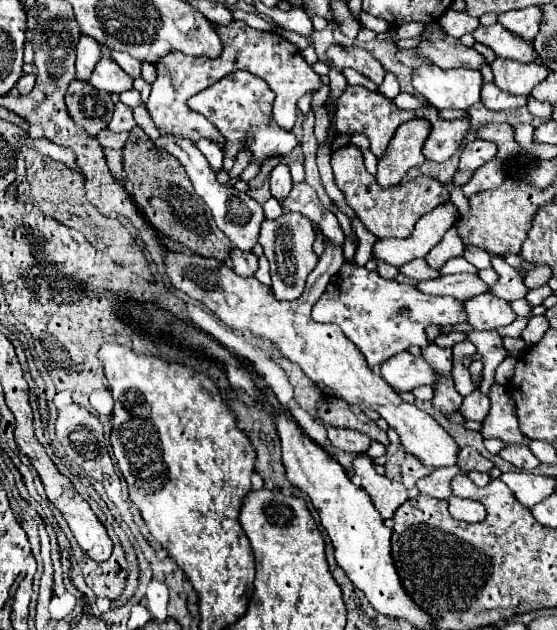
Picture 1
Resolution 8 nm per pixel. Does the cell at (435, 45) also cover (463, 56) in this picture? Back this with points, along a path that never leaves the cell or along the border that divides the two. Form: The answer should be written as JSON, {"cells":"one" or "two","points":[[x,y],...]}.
{"cells":"one","points":[[449,51]]}

